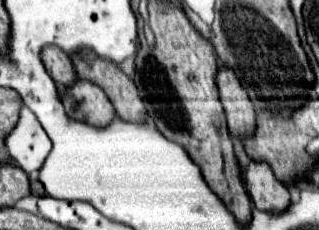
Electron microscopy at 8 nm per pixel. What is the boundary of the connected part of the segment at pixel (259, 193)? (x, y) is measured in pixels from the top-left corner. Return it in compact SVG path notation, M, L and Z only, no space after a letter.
M251 161L247 169L241 171L247 193L253 205L261 211L285 211L289 207L287 187L273 175L267 163Z

